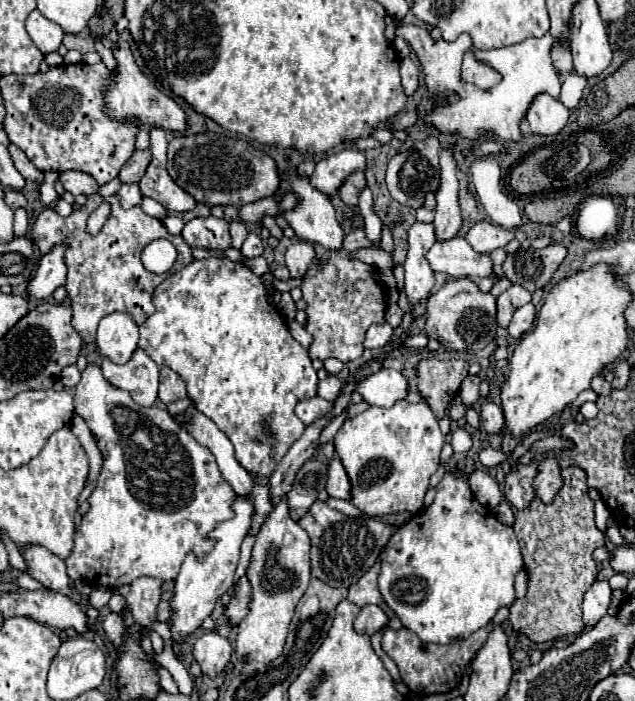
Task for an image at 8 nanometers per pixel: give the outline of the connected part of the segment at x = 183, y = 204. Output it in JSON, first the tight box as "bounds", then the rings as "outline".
{"bounds":[139,127,197,211],"outline":[[[151,127],[149,129],[151,145],[149,151],[153,155],[143,179],[139,181],[139,189],[143,197],[151,197],[159,201],[167,211],[191,211],[195,209],[197,201],[183,191],[167,173],[167,131],[161,127]]]}

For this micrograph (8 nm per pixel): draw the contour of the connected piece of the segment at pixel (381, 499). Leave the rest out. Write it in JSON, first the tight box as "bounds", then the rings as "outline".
{"bounds":[335,399,445,517],"outline":[[[405,399],[397,401],[393,407],[369,407],[357,417],[351,417],[335,435],[335,451],[353,479],[353,499],[351,503],[359,507],[367,517],[383,517],[389,513],[409,511],[419,513],[423,507],[423,497],[429,487],[429,477],[439,467],[439,453],[445,439],[439,429],[439,421],[425,401],[409,403]]]}

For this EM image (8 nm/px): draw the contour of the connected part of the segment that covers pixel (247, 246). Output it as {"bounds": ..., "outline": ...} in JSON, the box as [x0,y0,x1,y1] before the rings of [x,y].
{"bounds":[241,233,263,259],"outline":[[[249,233],[247,239],[245,239],[245,243],[243,243],[243,247],[241,247],[241,253],[247,259],[263,255],[263,241],[261,241],[261,237],[257,233]]]}

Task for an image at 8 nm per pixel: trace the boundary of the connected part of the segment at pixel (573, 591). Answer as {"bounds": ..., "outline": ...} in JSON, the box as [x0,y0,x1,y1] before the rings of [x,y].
{"bounds":[509,467,605,645],"outline":[[[567,467],[561,471],[561,479],[563,487],[557,491],[553,503],[543,503],[535,497],[529,507],[517,511],[513,525],[525,559],[529,587],[525,599],[517,599],[511,605],[509,621],[515,631],[525,633],[537,645],[583,631],[583,595],[597,579],[593,551],[605,543],[605,535],[595,527],[593,499],[587,493],[585,471],[579,467]]]}

